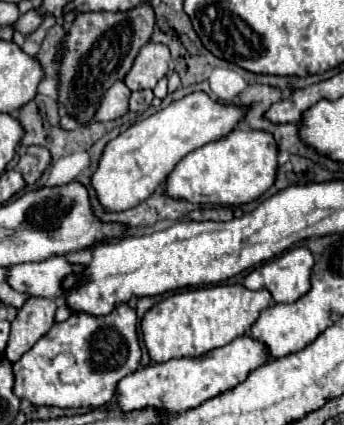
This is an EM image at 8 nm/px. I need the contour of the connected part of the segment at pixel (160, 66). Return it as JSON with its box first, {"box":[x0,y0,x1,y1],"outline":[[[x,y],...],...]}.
{"box":[124,42,170,90],"outline":[[[148,42],[140,54],[134,60],[134,66],[130,68],[124,84],[130,90],[142,90],[142,88],[154,88],[156,82],[168,72],[170,64],[170,50],[164,44]]]}

